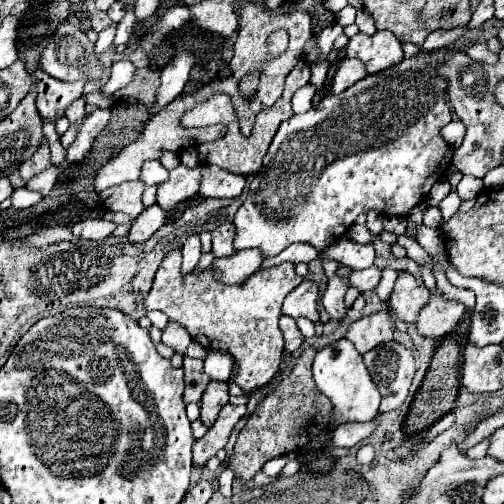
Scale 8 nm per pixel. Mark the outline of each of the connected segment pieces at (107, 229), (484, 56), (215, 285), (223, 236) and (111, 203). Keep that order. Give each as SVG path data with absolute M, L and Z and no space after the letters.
M82 220L72 226L72 234L86 240L104 240L114 232L114 228L116 224L110 220Z
M478 42L478 44L470 46L470 48L466 50L466 54L472 56L476 62L484 62L484 64L496 64L496 62L498 62L498 56L492 54L484 42Z
M172 250L156 272L144 308L164 312L172 322L184 326L206 350L228 352L238 362L236 384L242 386L244 392L252 392L268 384L280 368L284 340L278 320L282 316L282 302L300 282L302 278L294 272L290 262L258 270L240 286L226 286L214 280L210 270L204 270L200 276L192 272L182 278L180 250Z
M230 222L226 224L220 224L216 230L212 230L212 254L216 258L220 256L232 256L236 250L232 246L232 240L234 240L234 226Z
M124 182L100 192L98 198L104 208L110 208L110 212L124 212L130 218L138 218L138 214L144 210L142 192L142 182Z

